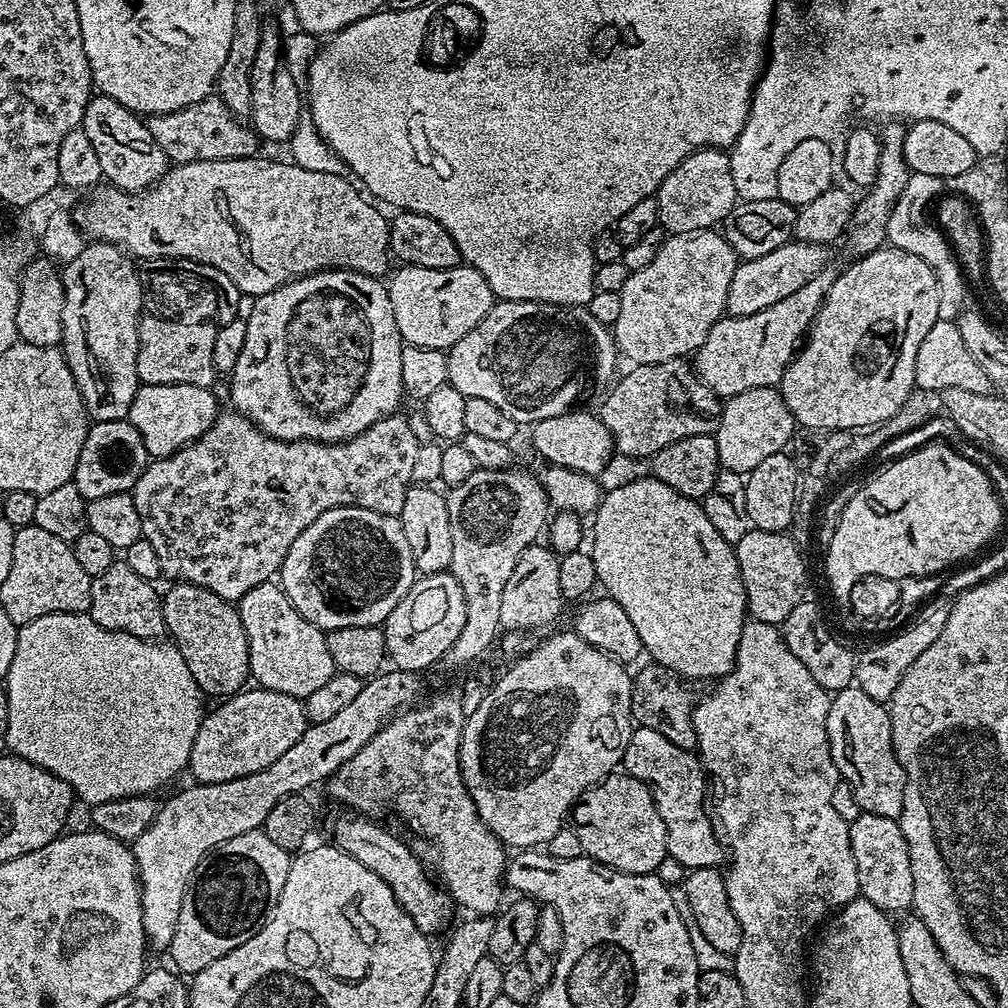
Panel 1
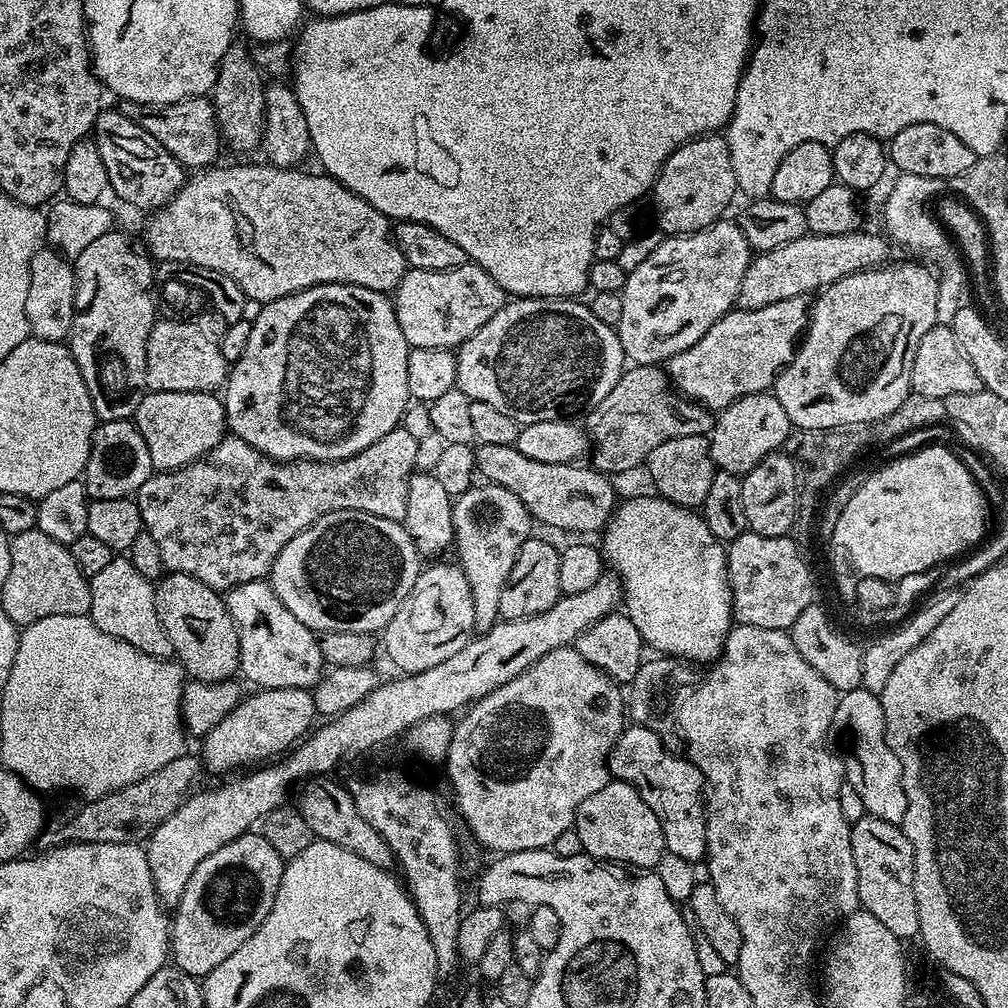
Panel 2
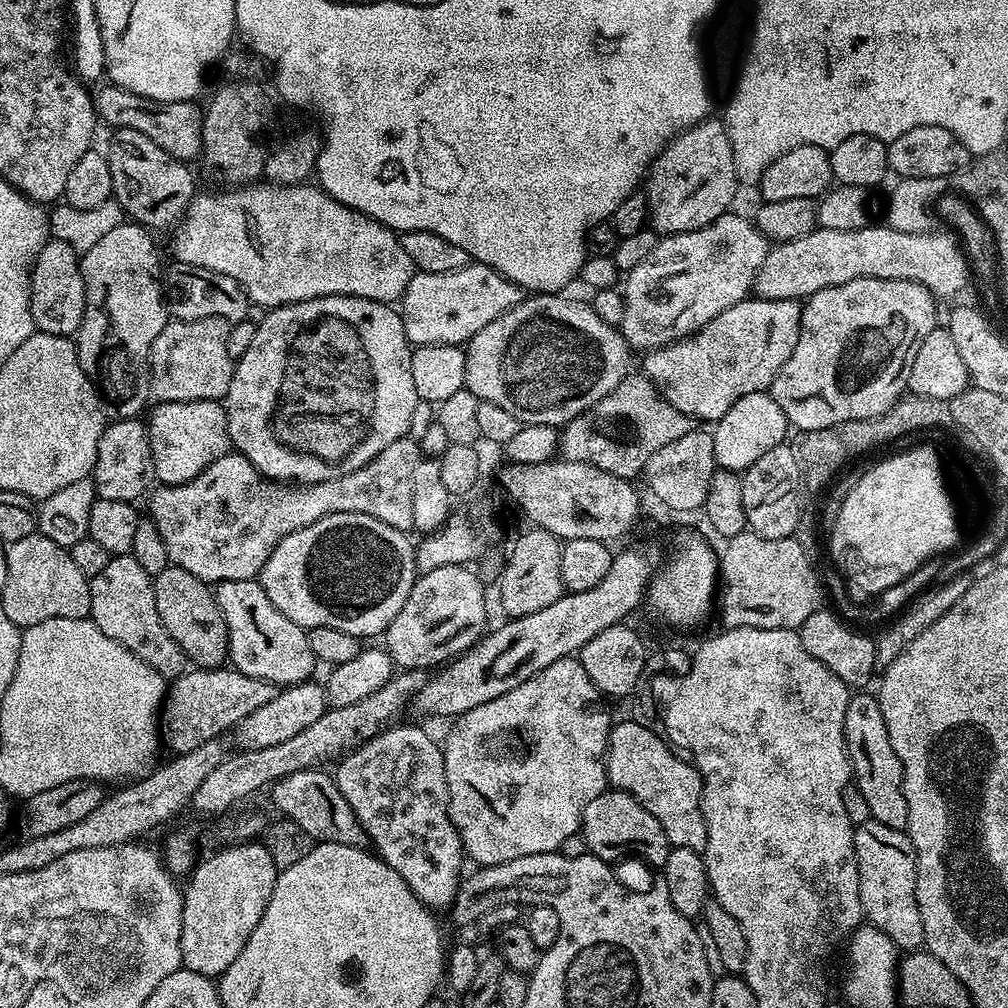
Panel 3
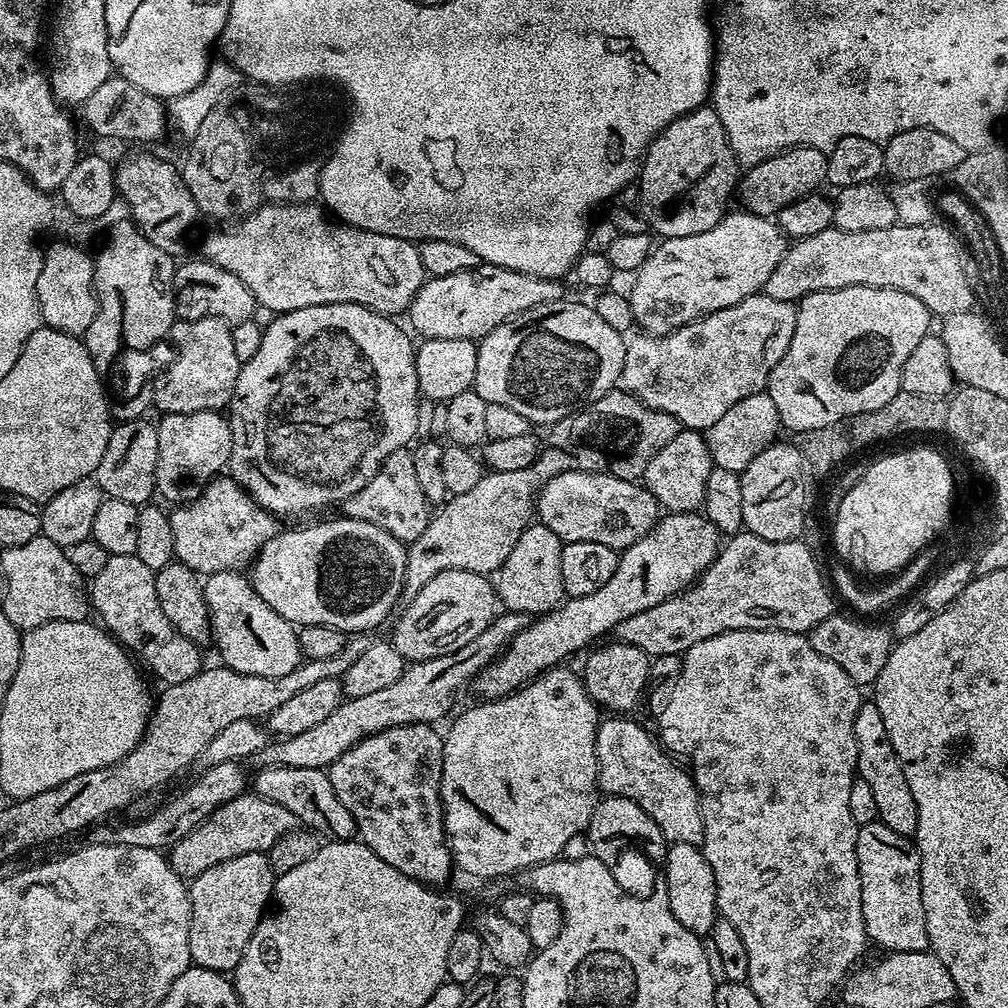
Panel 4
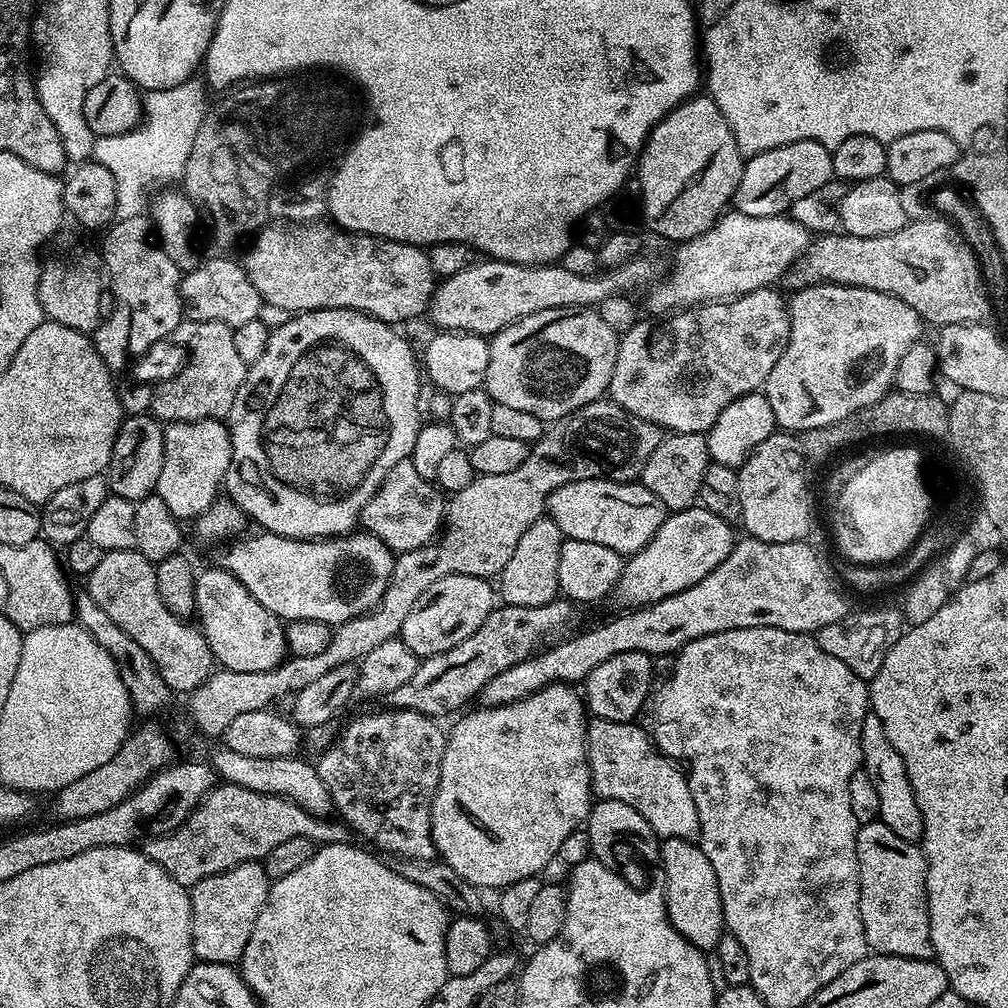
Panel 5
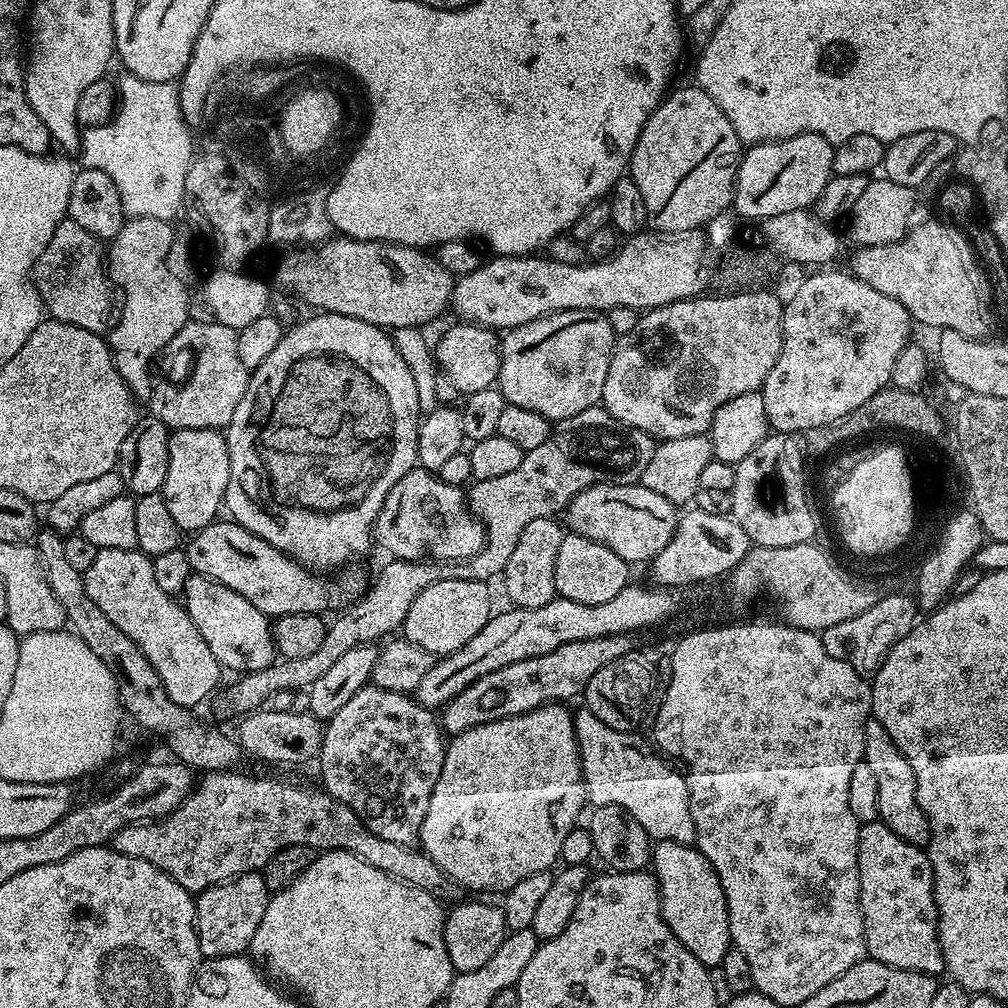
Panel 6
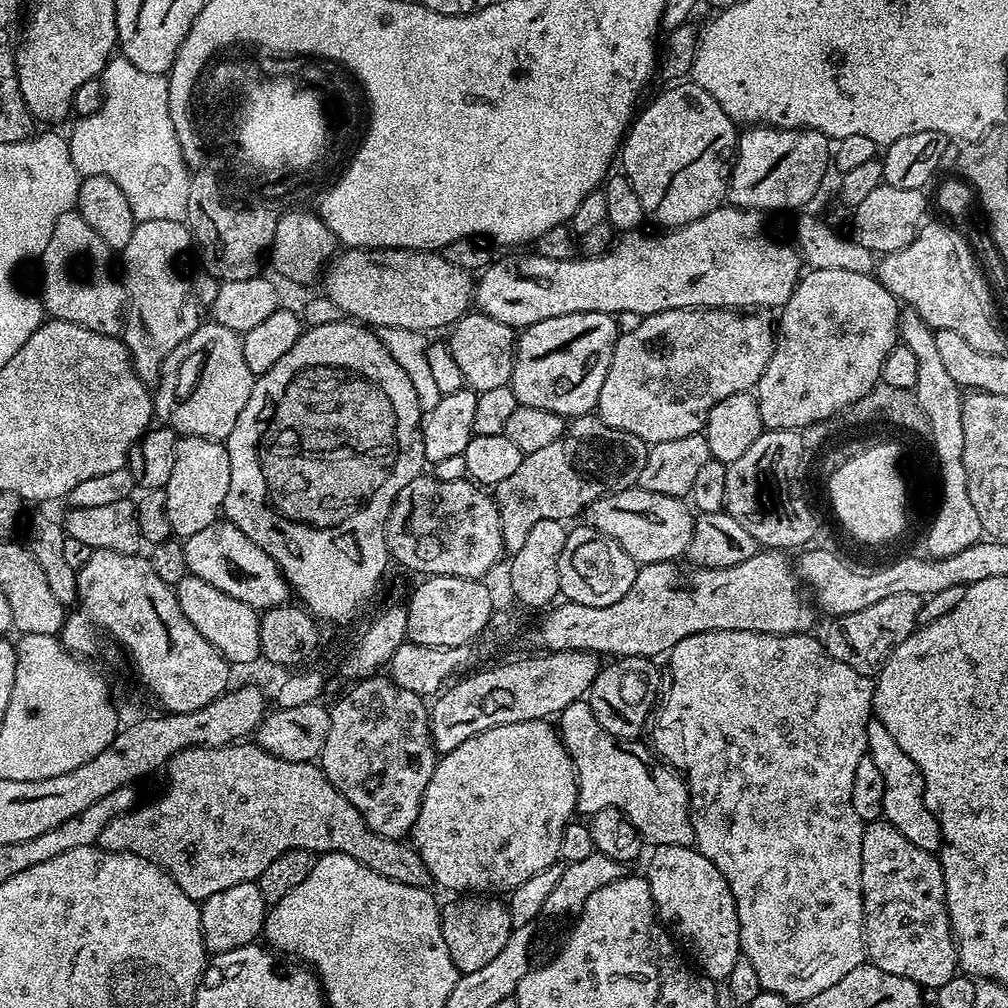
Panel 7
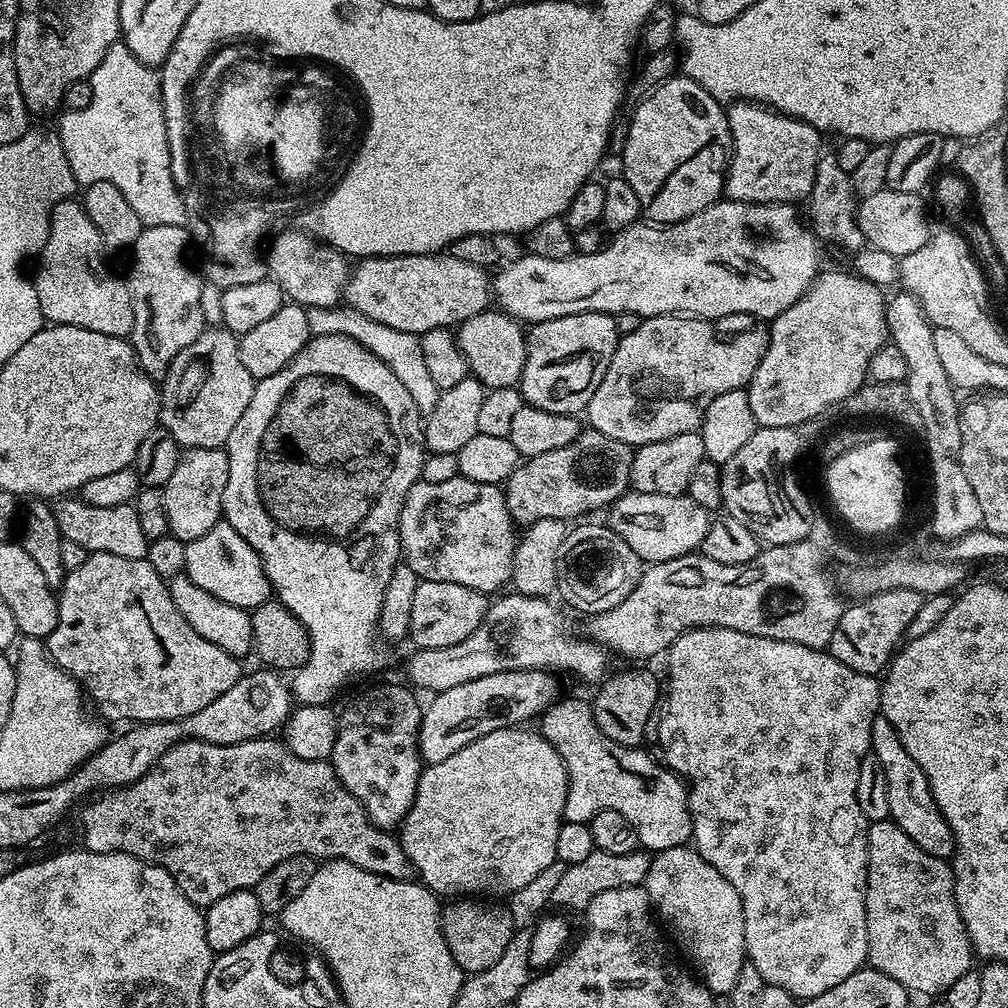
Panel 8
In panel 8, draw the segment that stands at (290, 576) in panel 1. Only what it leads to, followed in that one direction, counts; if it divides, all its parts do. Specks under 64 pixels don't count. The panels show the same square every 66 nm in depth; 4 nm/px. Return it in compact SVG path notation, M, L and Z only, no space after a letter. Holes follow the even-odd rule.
M226 522L215 524L202 538L194 538L184 545L186 550L186 566L183 575L194 582L206 594L214 594L214 598L222 598L222 602L230 602L230 606L256 608L270 598L270 585L268 575L264 569L260 555L253 550L246 538L238 534Z

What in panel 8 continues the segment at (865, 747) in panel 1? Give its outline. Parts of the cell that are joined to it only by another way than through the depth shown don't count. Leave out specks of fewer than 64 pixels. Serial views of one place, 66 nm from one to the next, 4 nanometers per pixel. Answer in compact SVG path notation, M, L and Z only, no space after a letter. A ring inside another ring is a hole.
M876 715L874 726L870 730L871 755L882 762L882 771L886 774L886 791L890 797L890 819L908 835L914 843L922 846L926 854L948 860L956 849L954 834L946 822L946 818L938 810L932 797L930 782L926 774L922 774L922 766L906 754L906 746L902 746L902 738L898 738L898 730L886 722L886 718Z

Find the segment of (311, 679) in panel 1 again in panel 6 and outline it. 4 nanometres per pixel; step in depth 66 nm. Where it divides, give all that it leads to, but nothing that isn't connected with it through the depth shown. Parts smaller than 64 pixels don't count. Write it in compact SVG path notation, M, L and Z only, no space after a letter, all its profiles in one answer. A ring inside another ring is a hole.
M194 574L186 582L182 603L194 626L198 626L198 634L206 638L210 654L218 658L221 669L228 671L229 668L235 674L257 672L268 668L277 659L269 617L258 610L254 602L246 602L238 590L230 590L230 586L222 586L216 580Z

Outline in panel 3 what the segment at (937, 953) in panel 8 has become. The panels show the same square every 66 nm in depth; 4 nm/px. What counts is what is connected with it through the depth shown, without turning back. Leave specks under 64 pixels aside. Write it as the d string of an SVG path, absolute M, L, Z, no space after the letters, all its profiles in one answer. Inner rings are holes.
M870 819L864 824L855 825L852 837L854 838L854 854L858 862L860 901L864 907L867 923L882 930L882 934L886 934L886 938L890 938L890 942L894 942L897 949L919 949L924 943L924 931L916 901L916 851L907 831L899 832L890 826L882 826L882 822Z

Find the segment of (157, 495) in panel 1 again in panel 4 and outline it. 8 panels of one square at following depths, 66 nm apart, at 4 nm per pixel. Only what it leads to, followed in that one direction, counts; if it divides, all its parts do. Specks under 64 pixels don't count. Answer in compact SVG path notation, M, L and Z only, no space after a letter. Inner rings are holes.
M399 448L390 454L390 458L384 460L384 465L342 505L343 515L350 518L358 518L362 522L374 522L374 526L382 526L386 534L394 534L394 538L411 542L426 530L430 519L430 505L428 499L422 494L422 488L418 486L418 478L414 474L414 462L412 452L408 448ZM228 474L209 480L195 500L173 507L168 522L174 534L175 559L204 578L215 572L247 569L261 546L270 542L278 531L277 517L258 506L258 502L254 502L243 486Z

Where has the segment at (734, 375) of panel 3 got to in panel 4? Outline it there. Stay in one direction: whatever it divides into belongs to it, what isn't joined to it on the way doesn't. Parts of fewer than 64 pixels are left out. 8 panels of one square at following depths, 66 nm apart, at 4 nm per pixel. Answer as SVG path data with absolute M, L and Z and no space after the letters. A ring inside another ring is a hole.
M757 294L734 306L712 312L701 320L690 322L669 336L633 335L633 340L629 339L624 345L624 365L619 387L639 398L647 408L670 414L685 429L706 430L714 426L714 422L718 422L718 418L722 418L722 414L726 414L734 402L742 402L742 398L750 398L750 394L767 389L774 366L782 362L790 346L790 338L794 338L796 309L793 301Z

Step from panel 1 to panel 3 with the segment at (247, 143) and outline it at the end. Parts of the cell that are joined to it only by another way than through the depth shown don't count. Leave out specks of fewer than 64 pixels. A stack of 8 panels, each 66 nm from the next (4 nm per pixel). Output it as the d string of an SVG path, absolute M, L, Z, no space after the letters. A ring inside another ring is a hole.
M109 83L94 96L96 115L101 121L109 124L112 130L118 128L129 128L138 130L150 138L150 142L158 142L166 154L185 162L199 157L202 152L202 128L204 118L201 109L190 100L182 102L158 102L150 98L142 98L125 88L119 88L117 84Z

